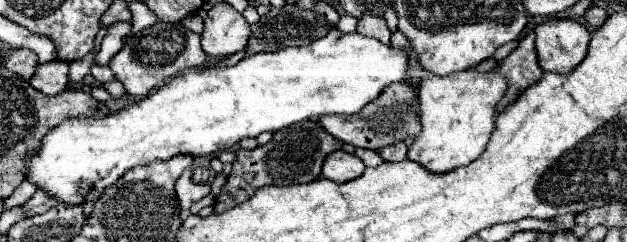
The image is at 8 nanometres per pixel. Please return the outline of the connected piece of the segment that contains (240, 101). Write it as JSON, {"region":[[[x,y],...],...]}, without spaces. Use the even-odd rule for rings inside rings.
{"region":[[[331,28],[327,36],[317,38],[307,46],[253,54],[223,70],[181,72],[151,96],[115,114],[109,114],[103,120],[71,118],[53,128],[43,138],[41,150],[31,158],[25,176],[65,204],[83,204],[87,200],[97,200],[107,186],[117,182],[127,170],[139,164],[167,160],[177,154],[209,156],[233,148],[241,138],[257,138],[261,132],[277,132],[301,120],[319,120],[325,114],[355,114],[367,102],[375,100],[385,86],[407,80],[409,56],[405,50],[393,48],[357,32],[345,34],[337,28]]]}

